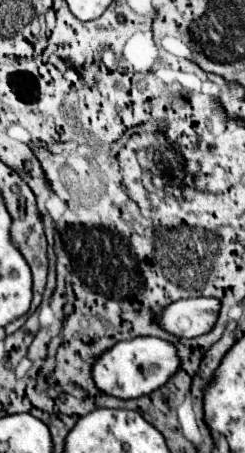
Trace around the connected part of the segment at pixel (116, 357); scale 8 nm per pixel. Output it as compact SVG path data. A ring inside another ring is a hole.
M144 336L144 338L134 338L128 342L118 342L114 348L110 348L106 354L102 354L92 370L96 386L116 398L140 398L146 394L152 394L160 386L176 374L180 368L180 356L178 350L172 342Z

